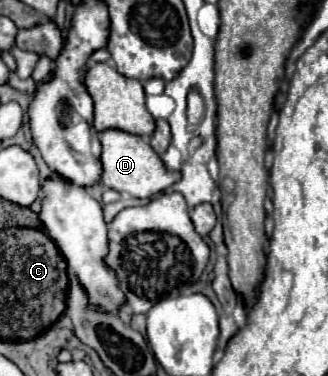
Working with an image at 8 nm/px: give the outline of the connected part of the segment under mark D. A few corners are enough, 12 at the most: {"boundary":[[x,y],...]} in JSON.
{"boundary":[[106,129],[100,183],[148,197],[176,181],[144,137]]}

